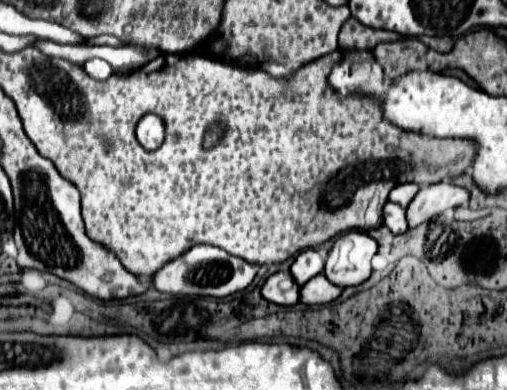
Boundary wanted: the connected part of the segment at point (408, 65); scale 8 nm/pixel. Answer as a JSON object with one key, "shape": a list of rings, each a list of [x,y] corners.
{"shape":[[[405,39],[399,43],[379,43],[371,53],[383,67],[383,73],[395,79],[409,71],[427,71],[427,49],[419,39]]]}

